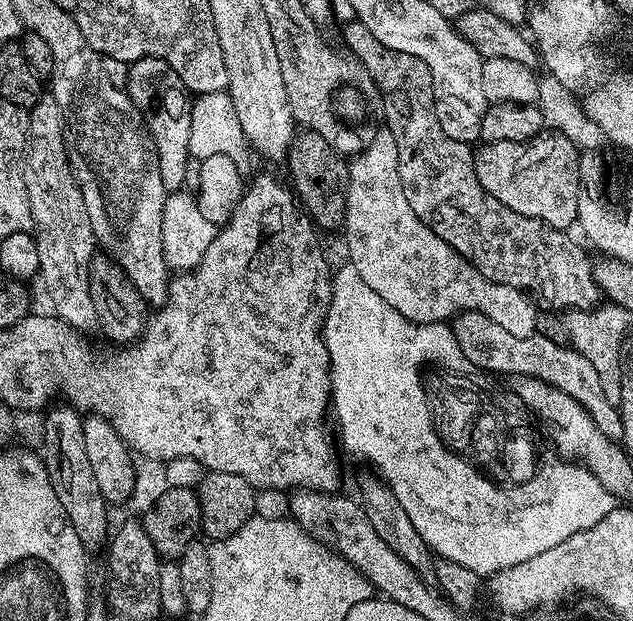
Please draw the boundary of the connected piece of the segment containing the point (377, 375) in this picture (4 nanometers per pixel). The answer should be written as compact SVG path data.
M342 262L339 268L337 265L336 271L333 273L332 298L326 311L322 337L326 340L328 354L330 355L332 420L333 423L334 420L338 423L338 432L342 435L342 444L340 440L341 451L345 455L347 452L348 455L355 456L358 460L367 460L379 472L380 475L378 476L381 477L392 494L396 496L398 503L404 508L408 518L412 520L412 525L419 532L420 538L424 540L435 557L442 560L451 560L452 563L459 563L460 566L474 571L481 578L489 578L496 575L500 570L508 570L528 558L536 558L536 554L544 554L544 550L552 550L560 542L564 542L564 538L572 538L572 534L583 532L586 528L595 526L596 522L599 522L616 506L614 495L606 490L587 468L583 468L577 462L567 462L561 458L555 458L550 465L544 466L533 474L530 480L525 483L525 487L497 489L491 487L490 482L484 482L483 478L471 471L471 468L467 468L466 463L461 462L455 455L449 456L442 451L438 431L427 419L427 406L423 403L422 391L418 388L419 382L416 370L420 370L420 366L424 366L424 362L448 366L448 370L460 370L461 372L469 366L468 358L464 358L464 350L460 350L460 342L456 342L453 327L446 322L440 324L417 324L408 318L404 318L404 314L392 310L392 306L388 306L388 302L384 302L384 298L380 298L380 294L376 294L376 290L370 289L364 282L364 278L360 278L356 266L352 266L348 262Z

